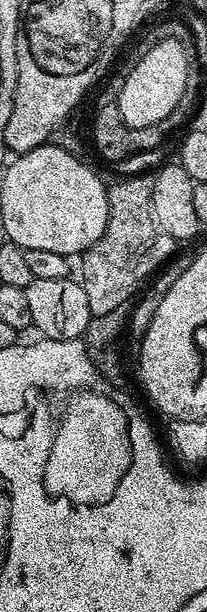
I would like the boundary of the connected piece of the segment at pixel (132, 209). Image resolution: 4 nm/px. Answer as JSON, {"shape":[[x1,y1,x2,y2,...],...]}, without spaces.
{"shape":[[150,173,119,178,108,185,105,232,101,232,99,239,81,255,81,281,92,316,105,316,105,312,113,312,113,308,127,306,130,298,142,288,143,281,177,249,175,239,155,223,152,204,153,177]]}

